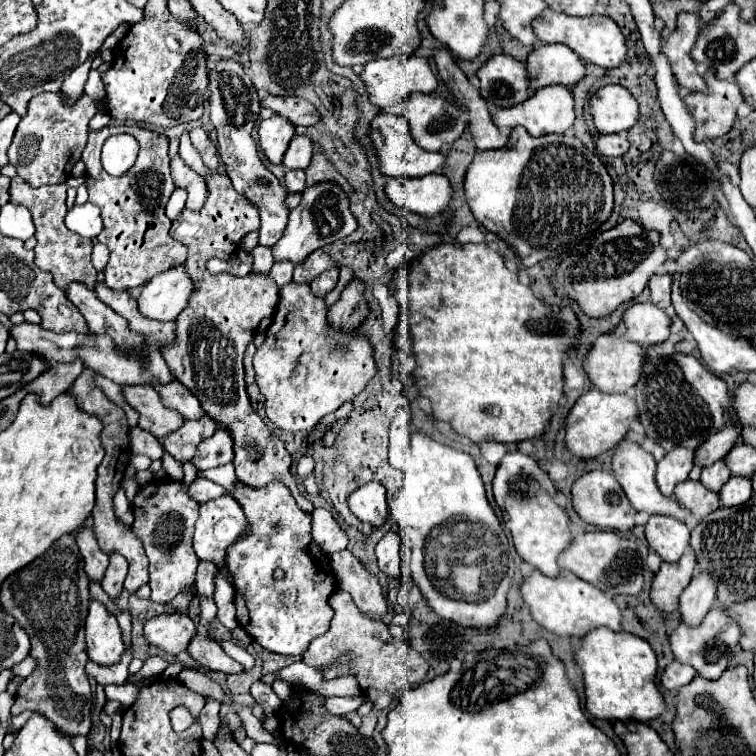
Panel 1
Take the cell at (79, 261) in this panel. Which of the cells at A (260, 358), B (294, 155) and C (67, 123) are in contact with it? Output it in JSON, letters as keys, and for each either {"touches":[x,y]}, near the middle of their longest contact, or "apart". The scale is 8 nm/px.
{"A":"apart","B":"apart","C":{"touches":[38,186]}}

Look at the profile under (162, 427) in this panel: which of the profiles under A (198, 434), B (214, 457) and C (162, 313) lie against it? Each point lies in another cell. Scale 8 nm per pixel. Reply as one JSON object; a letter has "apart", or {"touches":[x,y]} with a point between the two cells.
{"A":{"touches":[172,430]},"B":"apart","C":"apart"}

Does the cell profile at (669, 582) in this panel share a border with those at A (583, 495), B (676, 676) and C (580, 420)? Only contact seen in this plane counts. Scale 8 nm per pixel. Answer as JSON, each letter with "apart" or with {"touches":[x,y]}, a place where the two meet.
{"A":"apart","B":"apart","C":"apart"}

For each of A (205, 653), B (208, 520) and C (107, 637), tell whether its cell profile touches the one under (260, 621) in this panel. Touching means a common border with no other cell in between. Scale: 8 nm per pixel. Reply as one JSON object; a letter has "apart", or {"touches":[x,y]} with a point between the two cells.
{"A":"apart","B":{"touches":[248,525]},"C":"apart"}

